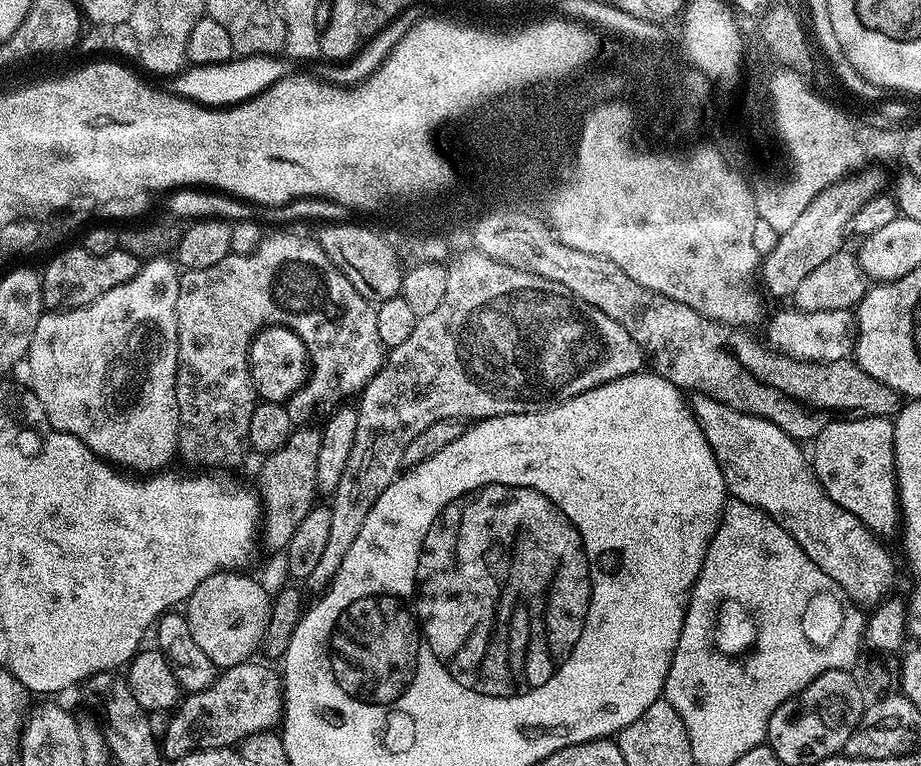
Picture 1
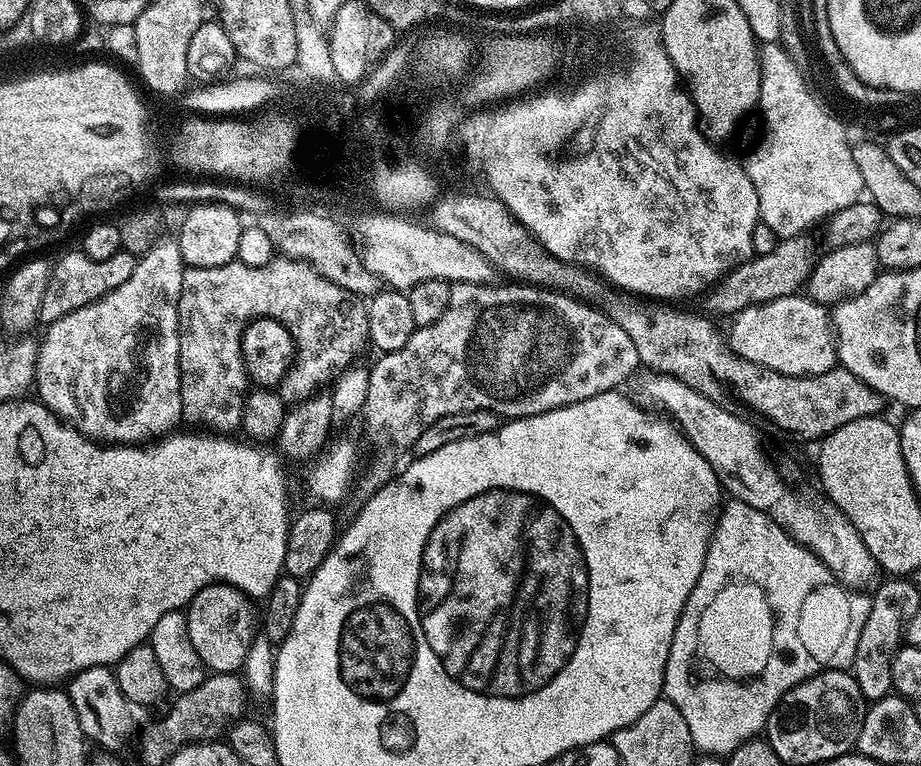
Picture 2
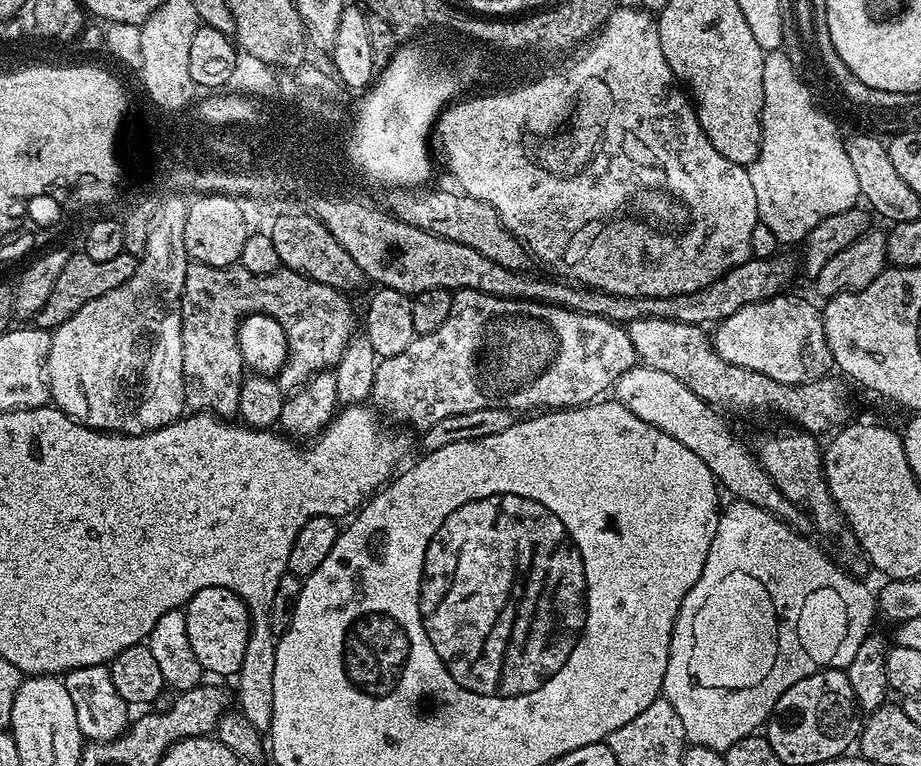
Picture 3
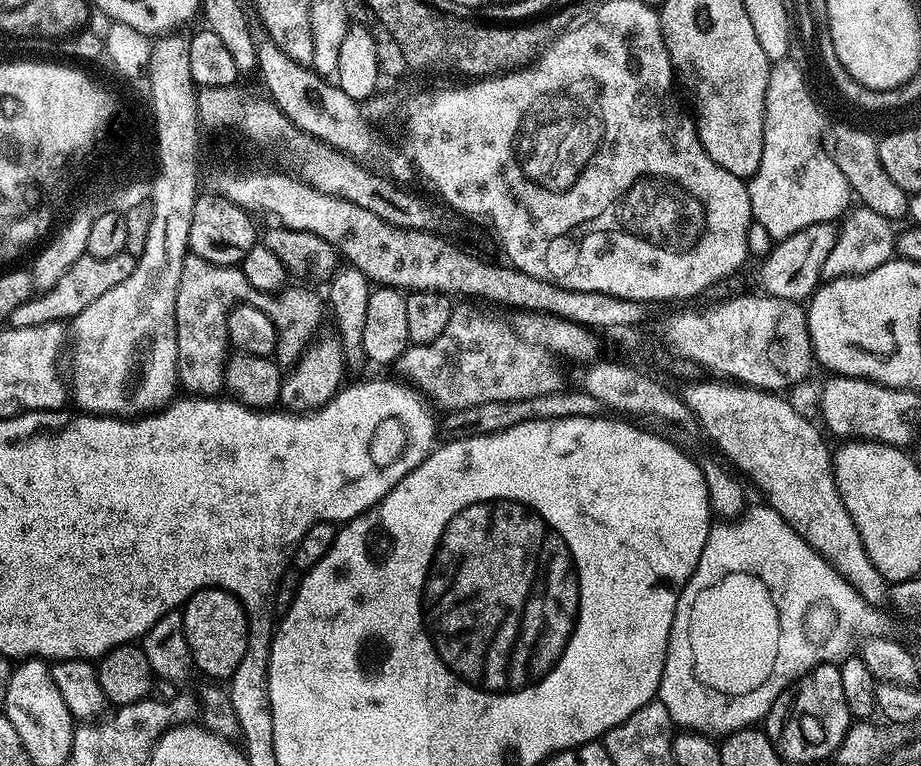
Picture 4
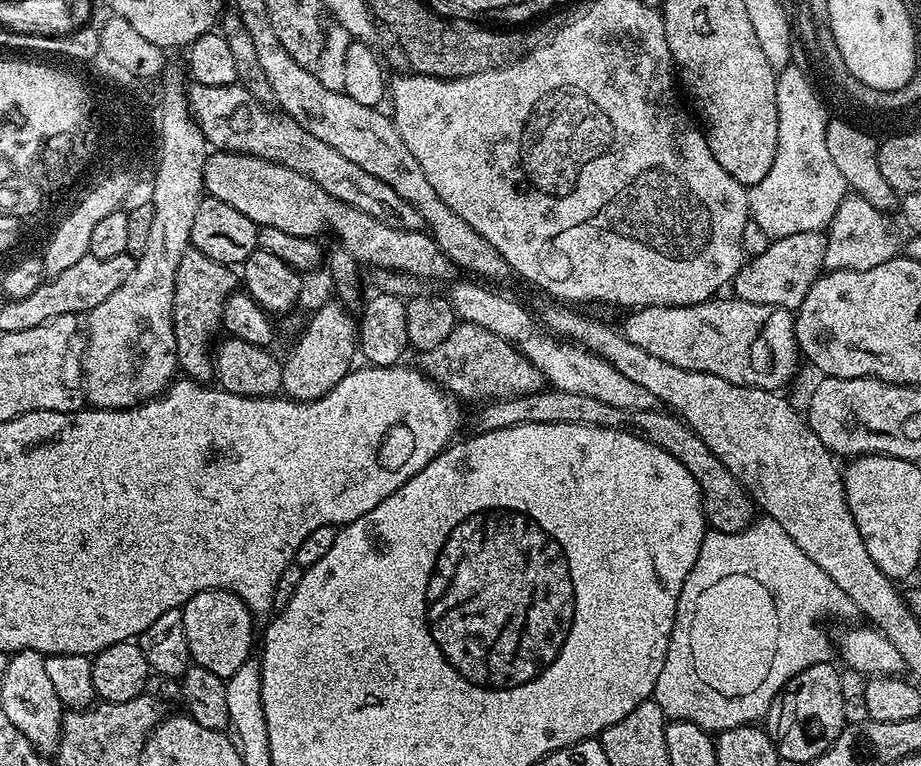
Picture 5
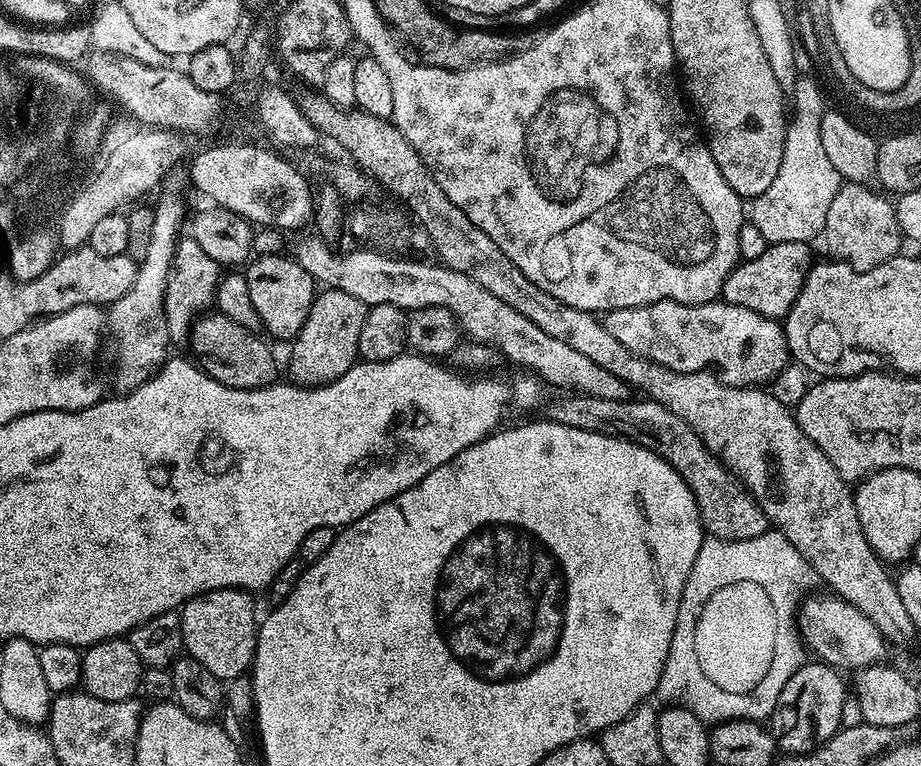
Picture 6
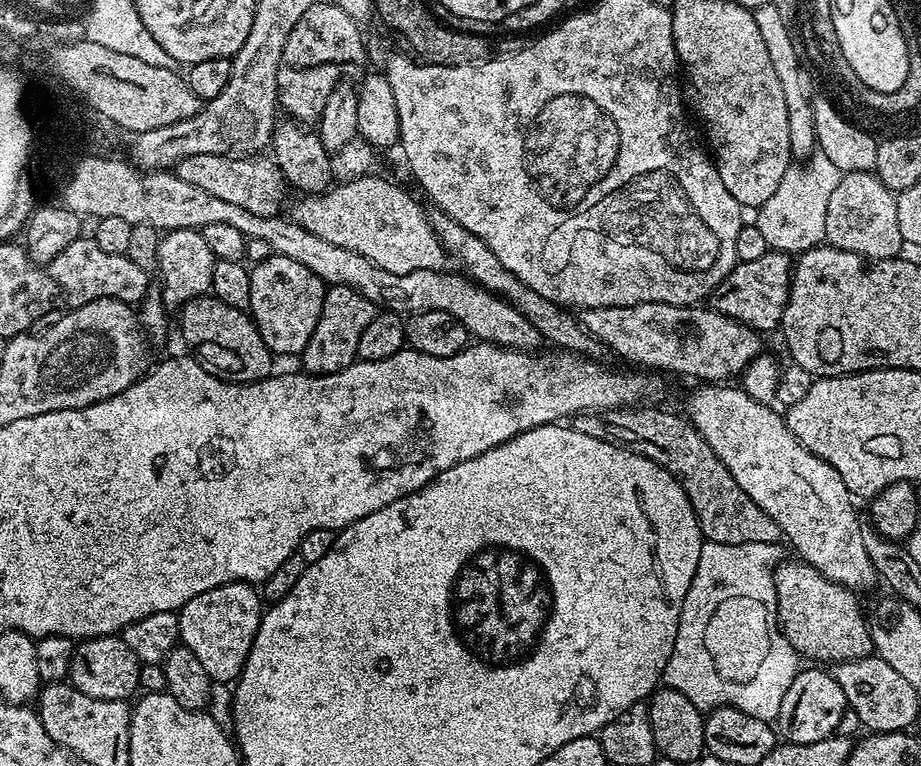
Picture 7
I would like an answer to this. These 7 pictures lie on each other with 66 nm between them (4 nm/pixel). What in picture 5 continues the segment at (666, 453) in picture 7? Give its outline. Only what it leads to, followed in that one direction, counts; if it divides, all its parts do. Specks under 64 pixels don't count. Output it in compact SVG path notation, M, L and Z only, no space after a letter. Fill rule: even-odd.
M548 386L538 392L525 396L509 396L502 400L489 400L481 403L473 418L472 424L477 433L506 430L519 424L596 424L599 428L622 428L649 440L674 454L678 462L694 474L700 487L700 501L704 503L704 518L709 529L718 532L740 532L748 527L754 519L754 504L745 487L736 479L722 461L714 455L698 438L693 428L688 427L676 414L668 410L650 412L627 412L614 406L606 406L606 402L598 402L598 398L589 398L586 394L570 394L566 390ZM664 411L664 412L660 412ZM753 512L753 513L752 513Z

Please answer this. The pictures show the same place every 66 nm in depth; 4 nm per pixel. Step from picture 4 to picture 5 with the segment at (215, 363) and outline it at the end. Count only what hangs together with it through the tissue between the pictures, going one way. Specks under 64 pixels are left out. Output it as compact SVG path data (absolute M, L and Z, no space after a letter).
M189 247L178 262L178 274L174 278L174 342L176 343L176 363L179 371L189 380L208 382L214 376L214 341L221 335L226 302L238 288L238 276L229 265L206 258L198 249Z

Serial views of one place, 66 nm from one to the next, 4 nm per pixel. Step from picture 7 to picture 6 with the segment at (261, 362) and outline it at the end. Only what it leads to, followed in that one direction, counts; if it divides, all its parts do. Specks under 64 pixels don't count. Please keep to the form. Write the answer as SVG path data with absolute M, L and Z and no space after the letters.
M212 310L192 325L190 348L200 355L200 367L218 382L222 382L222 386L264 388L278 380L276 360L272 357L267 342L269 343L263 335L246 330L246 326L238 326L238 322L232 322L222 313Z

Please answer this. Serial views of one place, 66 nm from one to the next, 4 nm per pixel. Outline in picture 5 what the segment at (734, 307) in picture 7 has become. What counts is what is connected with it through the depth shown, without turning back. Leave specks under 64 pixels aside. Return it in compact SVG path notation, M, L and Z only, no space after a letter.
M823 231L806 234L790 234L781 240L773 240L766 254L753 256L740 268L740 273L730 285L735 299L768 304L772 308L799 309L810 286L825 271L827 235Z

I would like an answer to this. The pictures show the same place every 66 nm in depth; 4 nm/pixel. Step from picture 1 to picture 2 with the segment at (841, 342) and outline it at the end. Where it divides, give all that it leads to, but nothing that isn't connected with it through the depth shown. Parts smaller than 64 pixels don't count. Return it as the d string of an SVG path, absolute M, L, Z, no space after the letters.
M797 294L755 304L737 312L726 339L733 352L787 376L817 376L837 367L833 317L823 304Z

